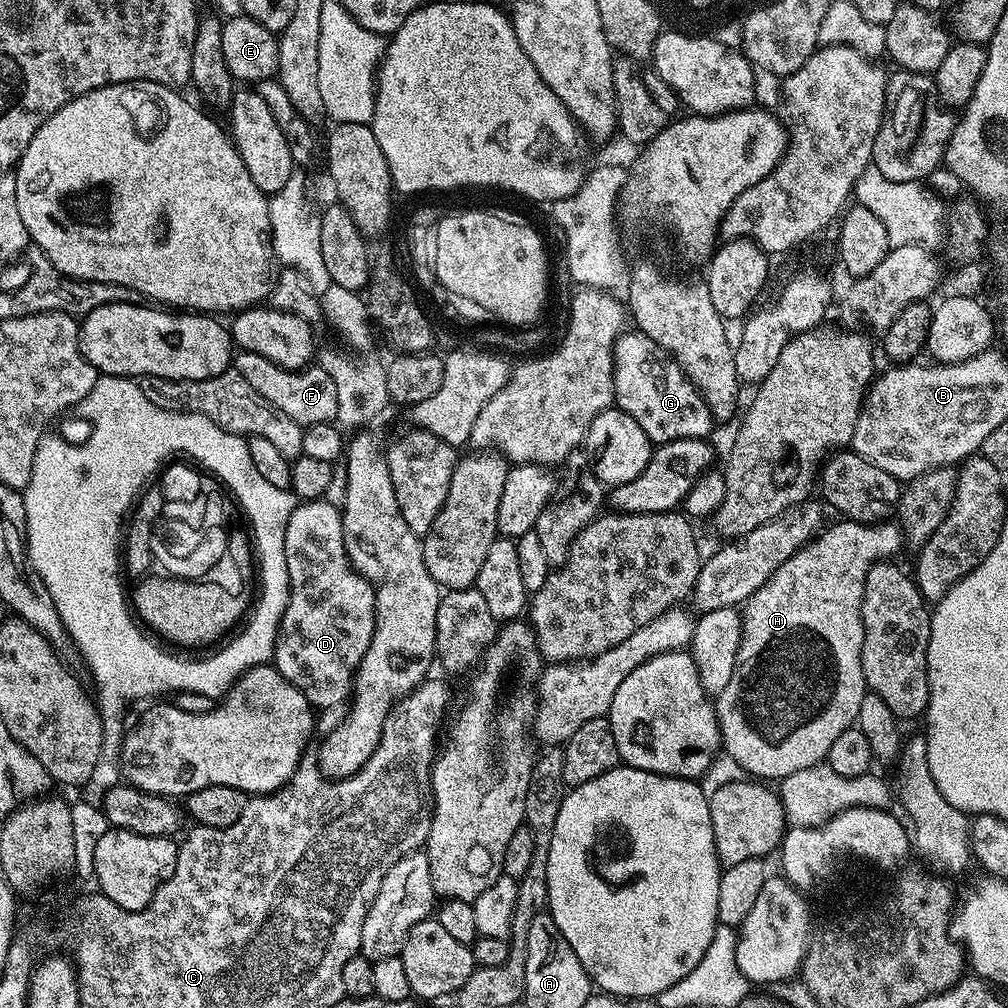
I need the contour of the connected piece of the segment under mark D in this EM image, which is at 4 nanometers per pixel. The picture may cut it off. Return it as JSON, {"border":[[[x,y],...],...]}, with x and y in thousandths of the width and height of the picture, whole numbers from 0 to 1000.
{"border":[[[320,494],[302,496],[296,500],[292,506],[292,510],[288,510],[286,521],[284,522],[284,562],[288,569],[288,593],[286,594],[286,600],[284,601],[282,612],[278,618],[278,627],[274,630],[272,661],[278,666],[280,673],[284,673],[284,677],[288,677],[293,683],[300,685],[302,691],[310,697],[311,703],[333,702],[340,694],[342,697],[342,695],[346,693],[351,682],[353,665],[357,662],[359,653],[367,641],[367,633],[370,629],[370,623],[373,620],[373,585],[369,576],[357,570],[357,568],[349,563],[349,559],[345,557],[343,542],[341,541],[341,514],[338,505],[325,501]]]}

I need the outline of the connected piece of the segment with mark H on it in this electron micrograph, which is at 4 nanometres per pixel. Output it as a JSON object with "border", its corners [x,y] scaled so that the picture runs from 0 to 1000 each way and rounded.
{"border":[[[833,516],[830,520],[822,519],[813,530],[806,533],[791,546],[759,579],[743,593],[736,603],[734,616],[734,640],[730,646],[728,657],[728,669],[724,669],[724,677],[716,688],[709,691],[708,701],[710,715],[714,721],[714,736],[717,745],[732,760],[736,760],[743,771],[753,772],[758,776],[775,776],[784,768],[789,768],[809,758],[816,758],[820,755],[823,739],[831,733],[835,724],[846,721],[851,712],[851,704],[855,700],[855,692],[859,686],[857,670],[855,669],[855,633],[857,622],[855,621],[855,593],[857,592],[857,578],[863,562],[878,554],[885,554],[892,544],[895,544],[895,533],[892,523],[888,519],[865,518],[869,520],[852,520],[849,516]]]}

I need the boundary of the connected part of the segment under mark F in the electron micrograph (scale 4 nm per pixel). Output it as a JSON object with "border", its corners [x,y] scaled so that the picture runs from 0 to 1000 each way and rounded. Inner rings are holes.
{"border":[[[241,347],[232,353],[232,368],[235,373],[244,375],[251,387],[256,387],[264,399],[268,399],[280,411],[292,415],[299,423],[307,421],[327,421],[334,416],[335,386],[327,371],[319,364],[307,363],[296,369],[289,369],[286,365],[268,359],[268,355],[260,355],[260,351],[252,351]]]}

